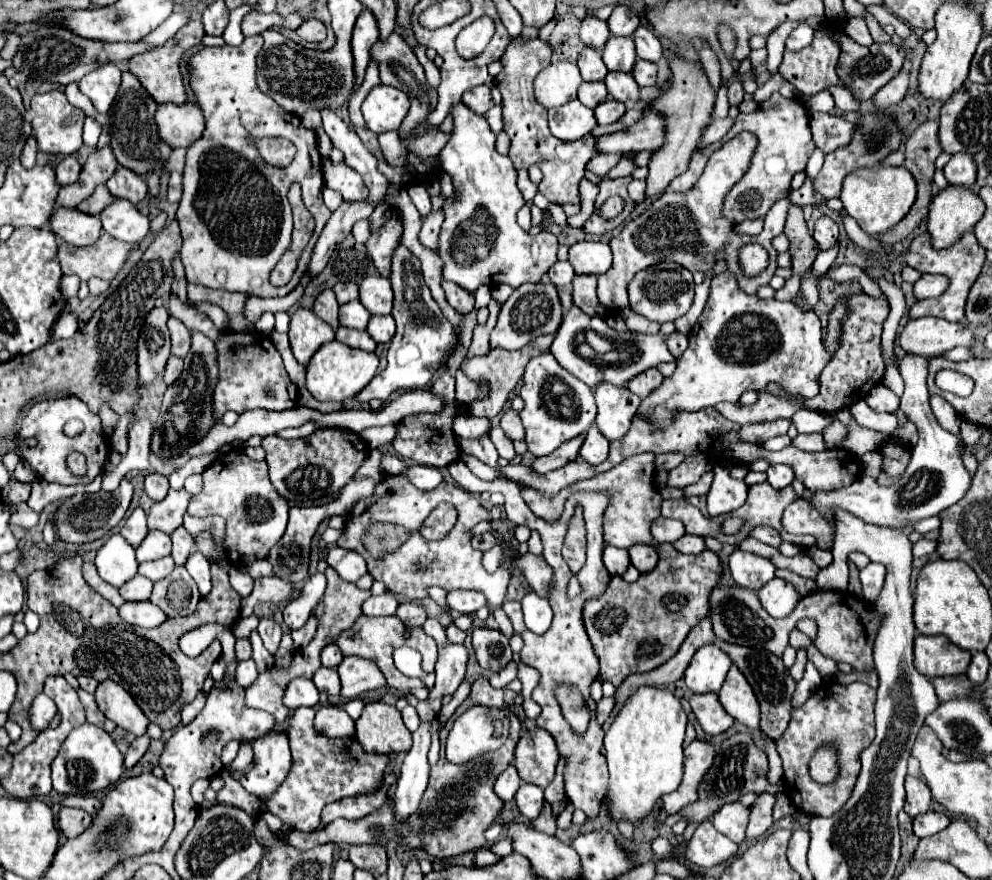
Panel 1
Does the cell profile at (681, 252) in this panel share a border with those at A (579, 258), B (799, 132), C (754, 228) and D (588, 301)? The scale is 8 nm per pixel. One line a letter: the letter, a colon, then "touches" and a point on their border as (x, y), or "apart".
A: touches (611, 258)
B: touches (743, 175)
C: touches (747, 233)
D: touches (598, 297)

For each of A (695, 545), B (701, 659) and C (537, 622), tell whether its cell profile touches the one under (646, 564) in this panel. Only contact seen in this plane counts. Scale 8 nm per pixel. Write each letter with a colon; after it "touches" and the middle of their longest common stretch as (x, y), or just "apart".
A: apart
B: apart
C: apart

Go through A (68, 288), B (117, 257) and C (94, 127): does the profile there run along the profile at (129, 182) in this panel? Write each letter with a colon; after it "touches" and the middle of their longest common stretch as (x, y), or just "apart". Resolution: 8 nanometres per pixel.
A: apart
B: apart
C: apart

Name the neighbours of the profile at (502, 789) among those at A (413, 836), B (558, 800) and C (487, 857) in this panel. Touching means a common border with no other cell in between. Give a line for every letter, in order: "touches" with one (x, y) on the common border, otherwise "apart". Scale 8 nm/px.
A: touches (494, 782)
B: apart
C: apart

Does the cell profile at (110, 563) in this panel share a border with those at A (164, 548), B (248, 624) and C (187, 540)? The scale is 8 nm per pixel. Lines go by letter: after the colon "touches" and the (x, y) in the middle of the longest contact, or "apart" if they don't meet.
A: touches (135, 556)
B: apart
C: apart

